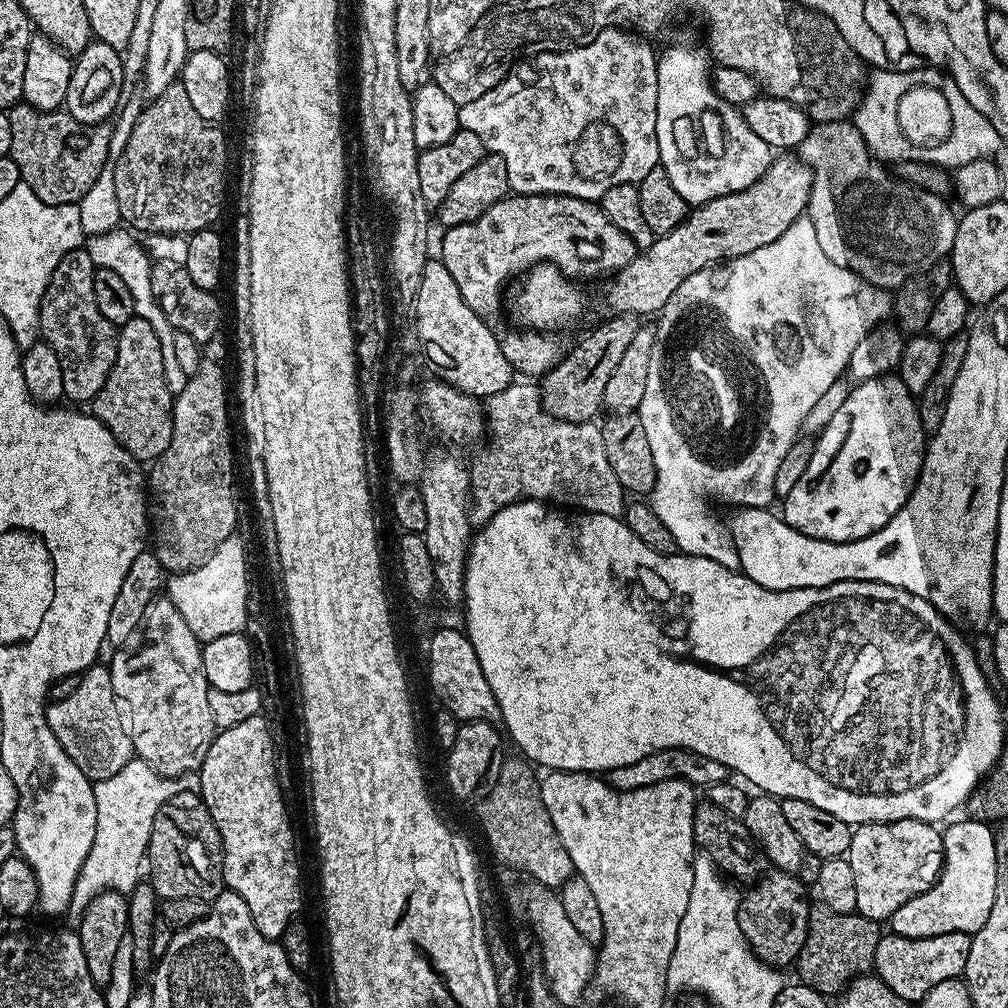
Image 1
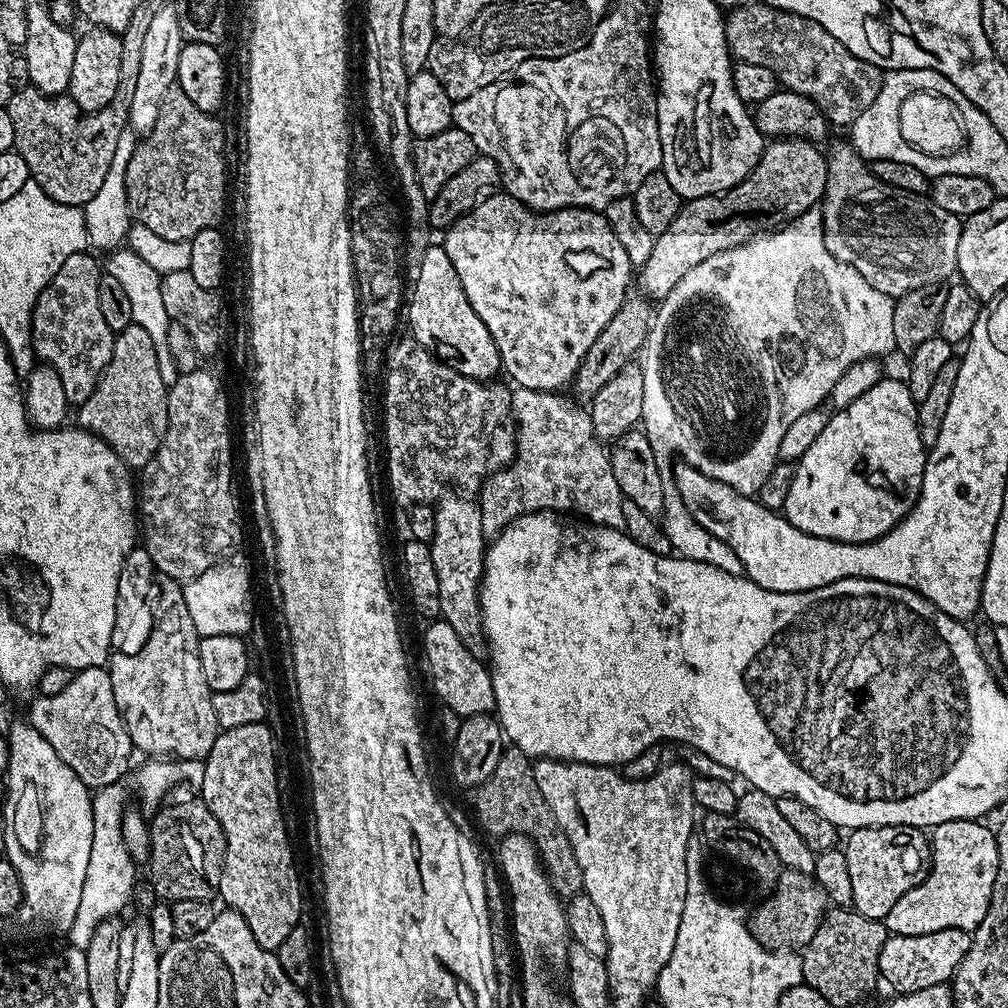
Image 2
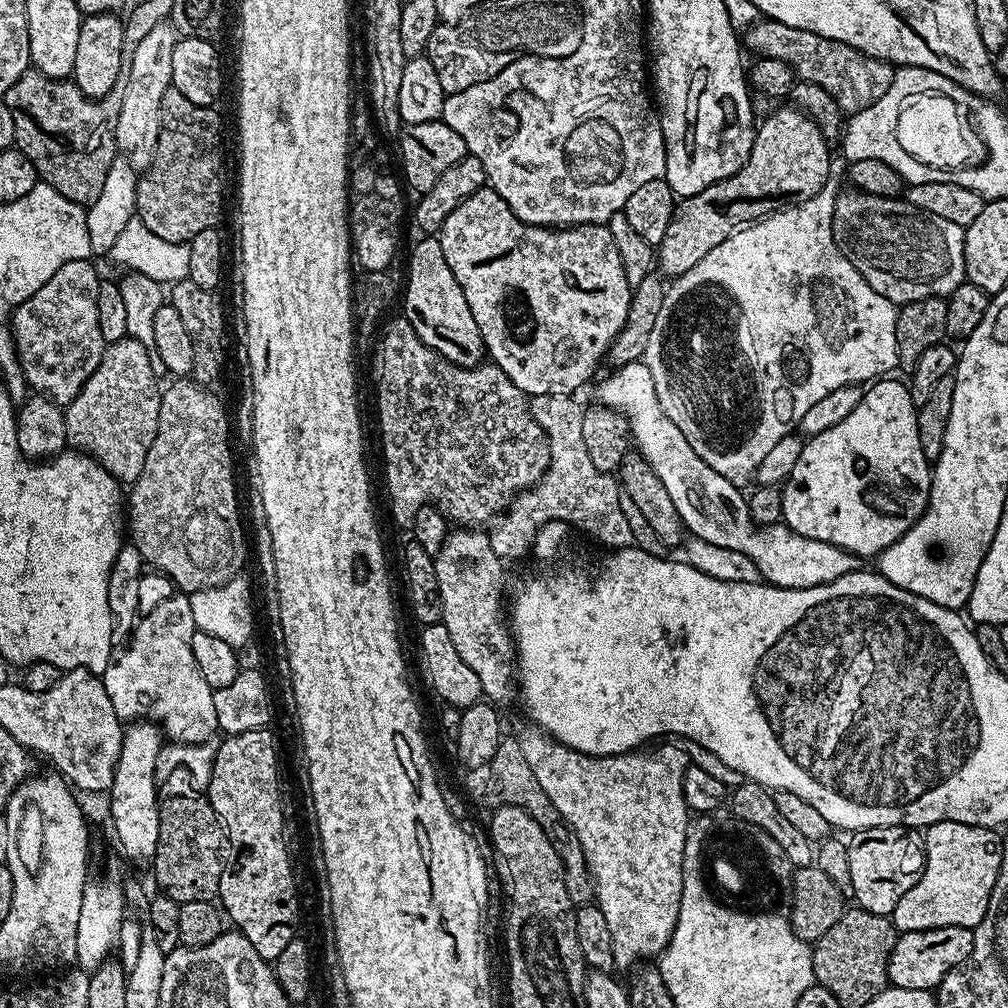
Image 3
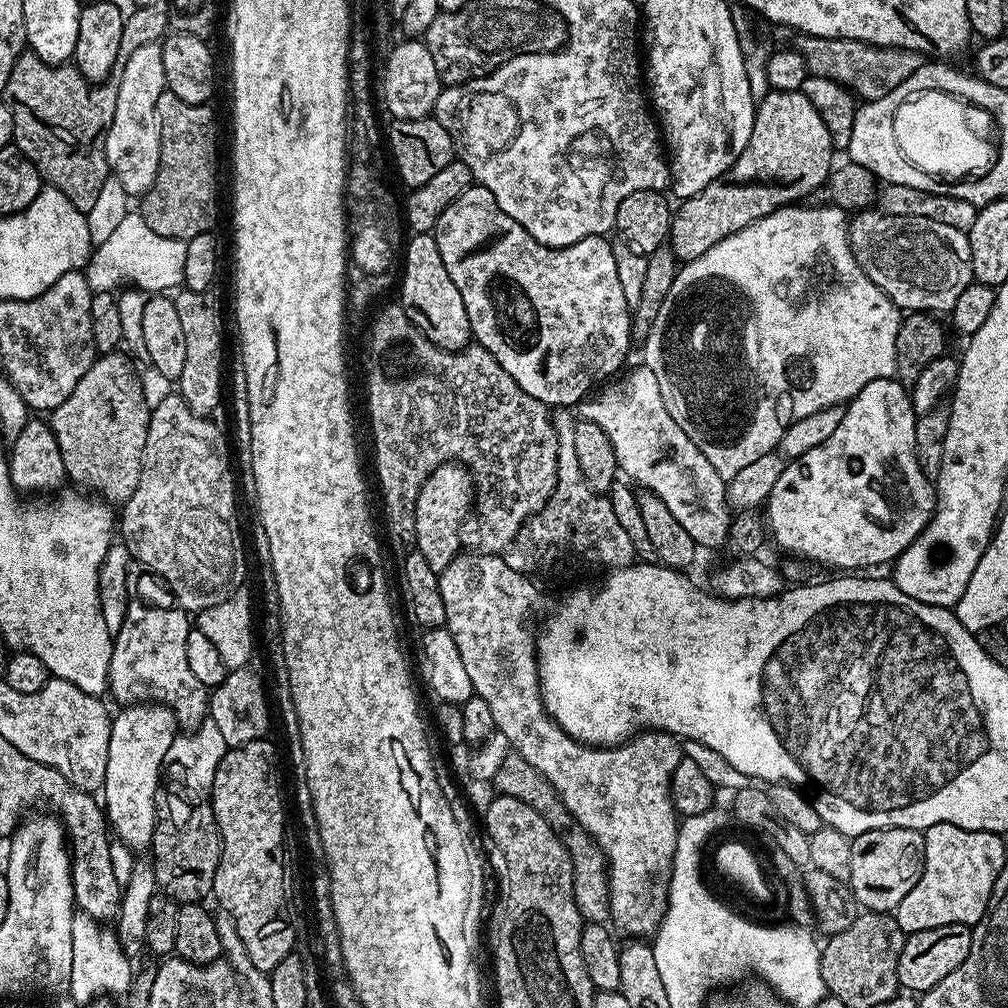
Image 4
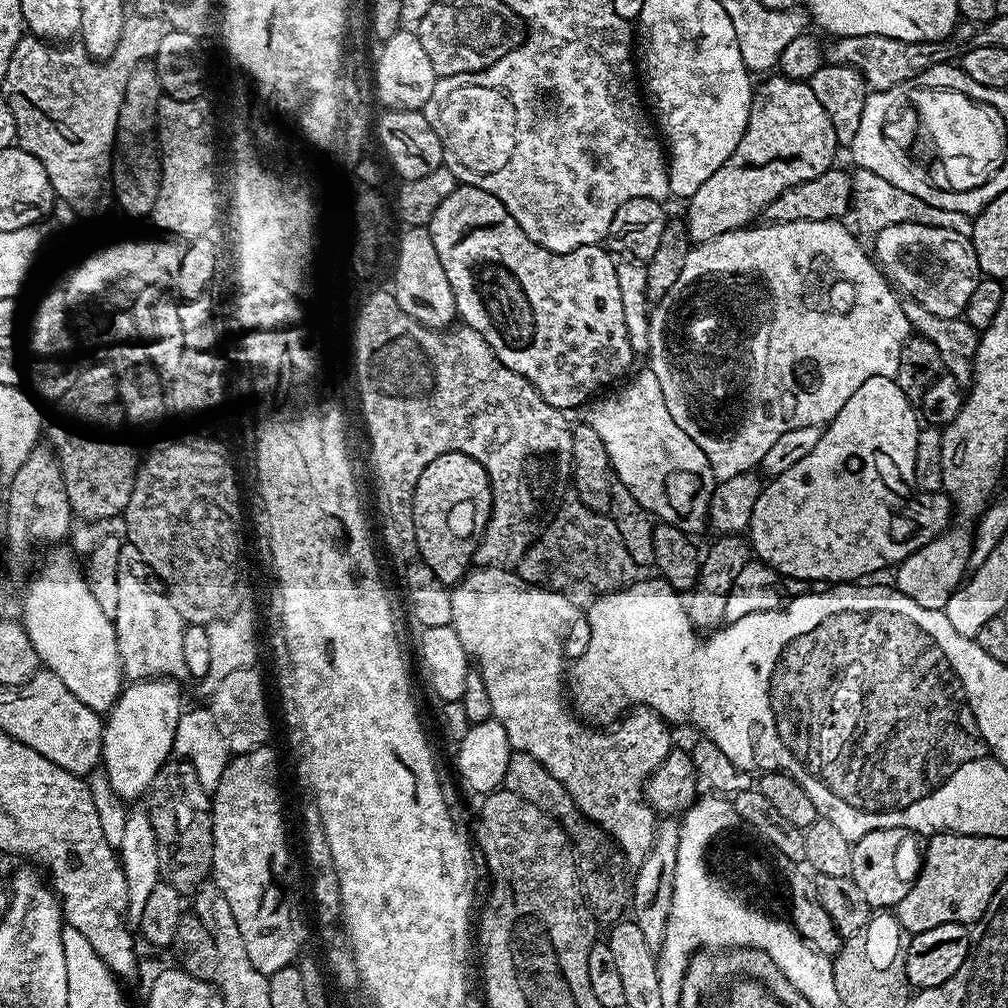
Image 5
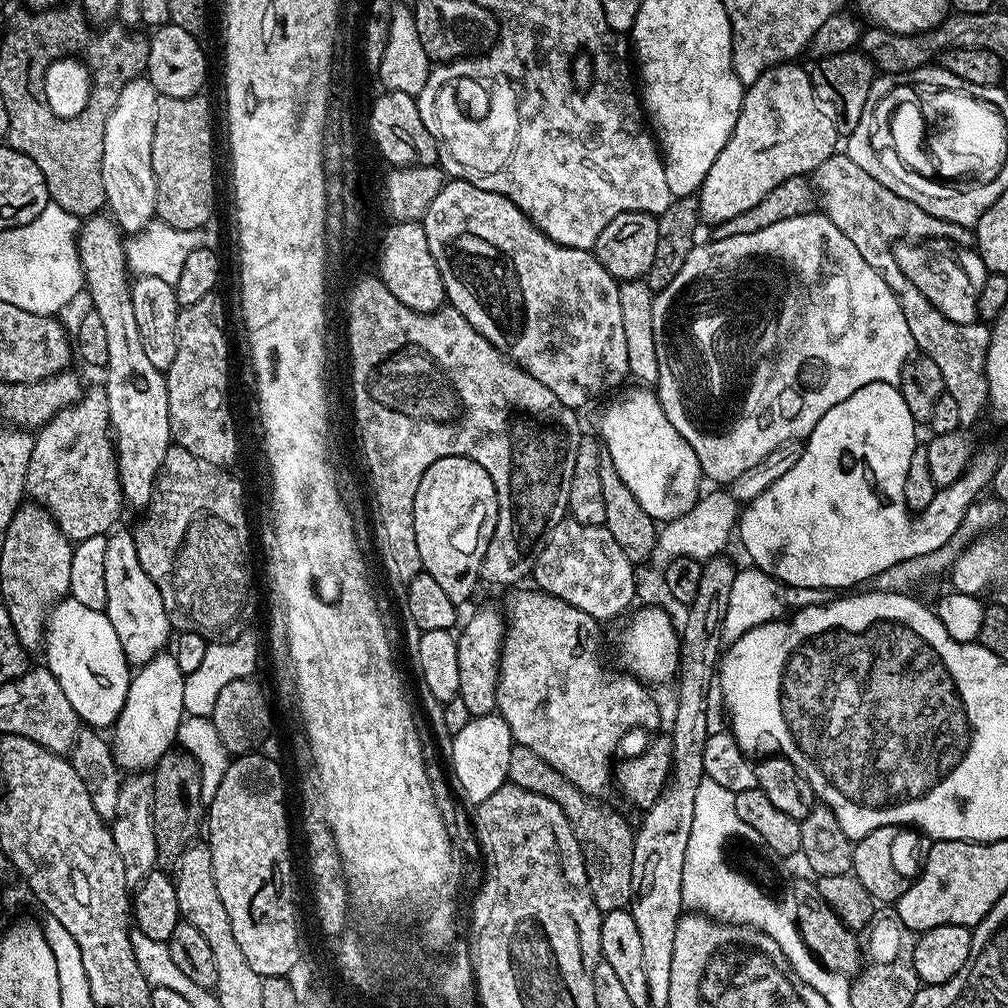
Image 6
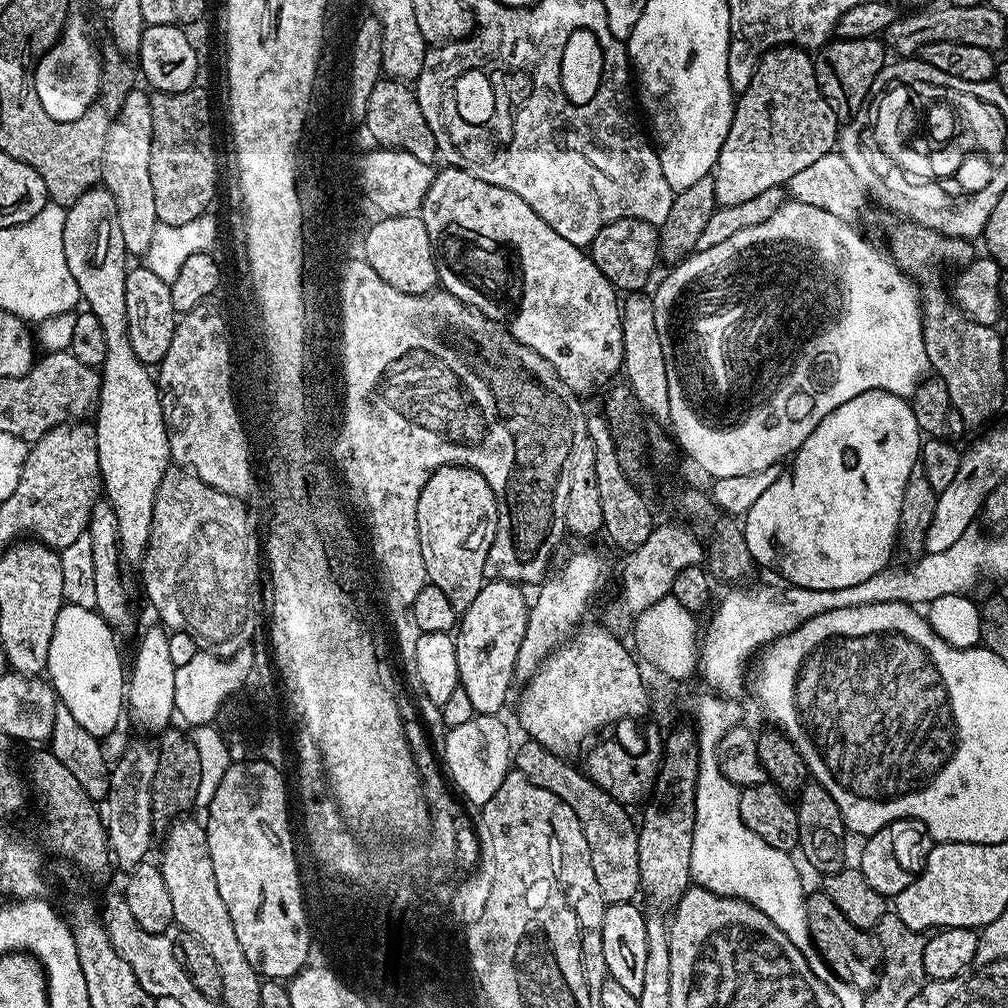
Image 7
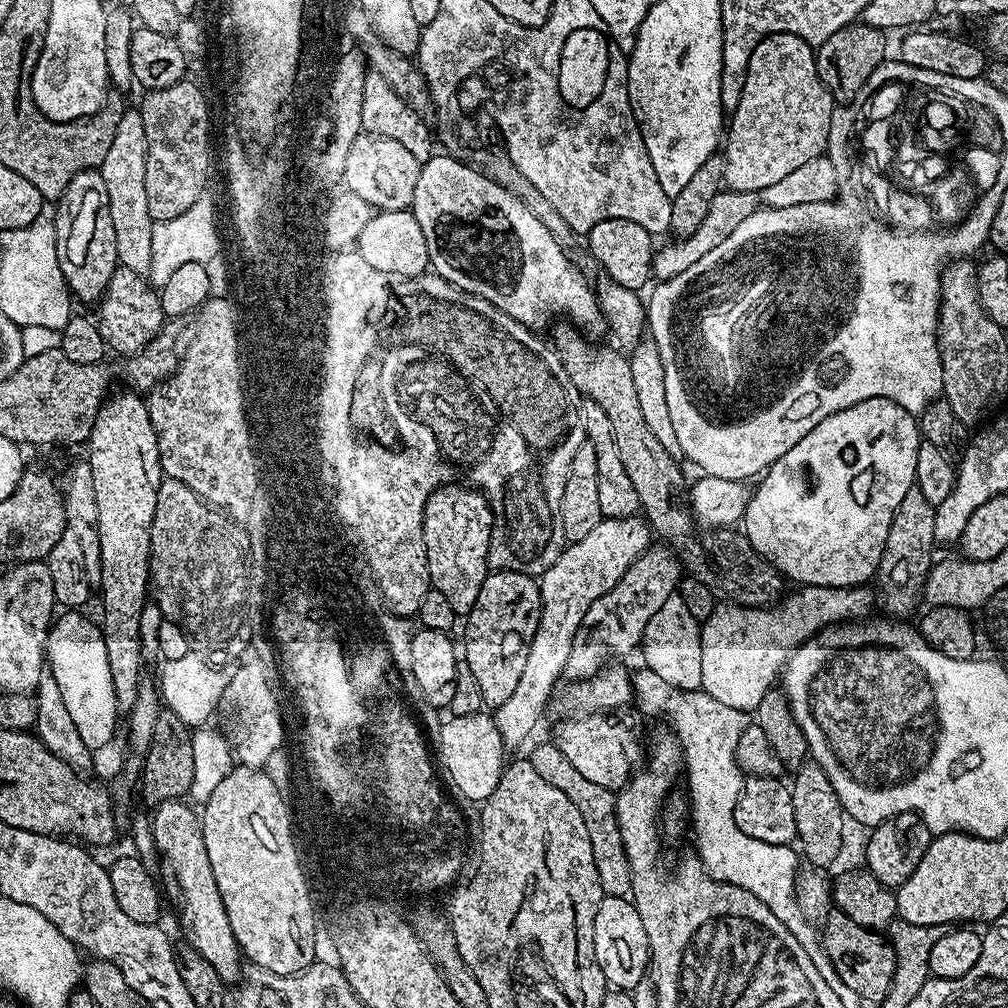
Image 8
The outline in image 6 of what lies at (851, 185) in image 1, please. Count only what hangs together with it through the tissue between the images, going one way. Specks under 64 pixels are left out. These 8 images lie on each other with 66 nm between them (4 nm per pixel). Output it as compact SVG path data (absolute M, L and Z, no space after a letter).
M943 238L927 242L900 242L891 254L906 278L914 282L925 298L947 319L958 324L975 324L978 320L978 304L982 286L990 275L982 258L968 246L961 246Z

